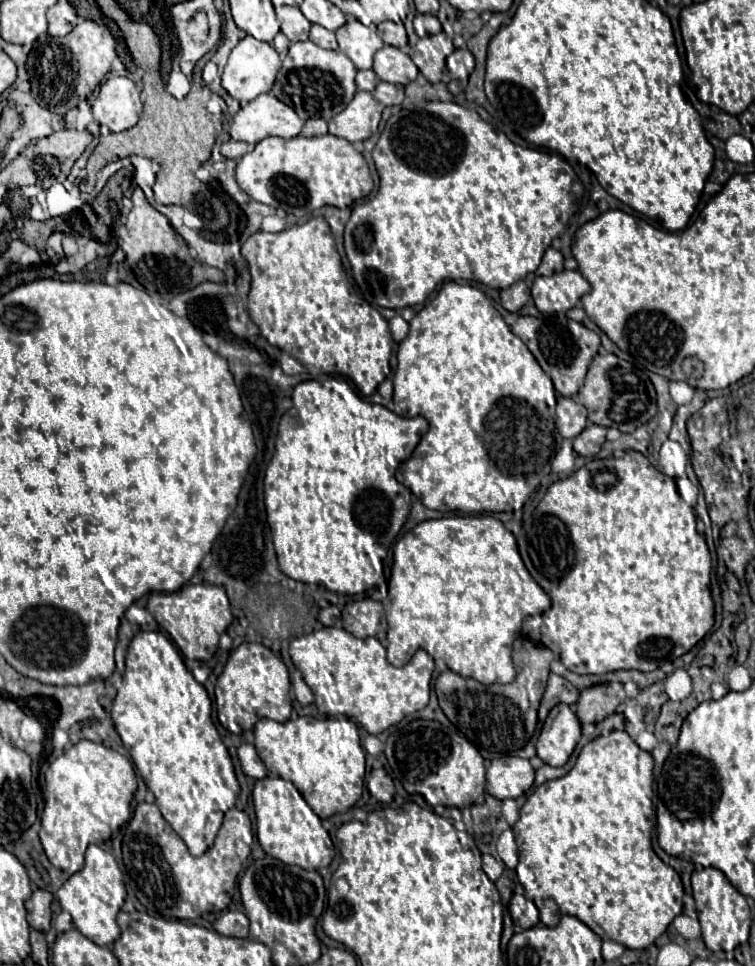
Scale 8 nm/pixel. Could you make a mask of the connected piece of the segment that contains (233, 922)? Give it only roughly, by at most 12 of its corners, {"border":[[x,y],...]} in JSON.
{"border":[[224,911],[214,921],[220,935],[248,937],[248,917]]}

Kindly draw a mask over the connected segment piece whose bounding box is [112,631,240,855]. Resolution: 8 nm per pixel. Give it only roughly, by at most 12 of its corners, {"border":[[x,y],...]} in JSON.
{"border":[[160,631],[114,727],[192,855],[240,793],[206,689]]}

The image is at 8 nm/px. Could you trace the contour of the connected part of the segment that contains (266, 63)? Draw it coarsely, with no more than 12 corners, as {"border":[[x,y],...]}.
{"border":[[246,35],[222,87],[238,101],[268,93],[280,69],[270,43]]}

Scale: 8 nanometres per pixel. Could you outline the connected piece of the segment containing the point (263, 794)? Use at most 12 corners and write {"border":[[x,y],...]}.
{"border":[[256,781],[256,835],[268,855],[330,865],[332,839],[293,783]]}

